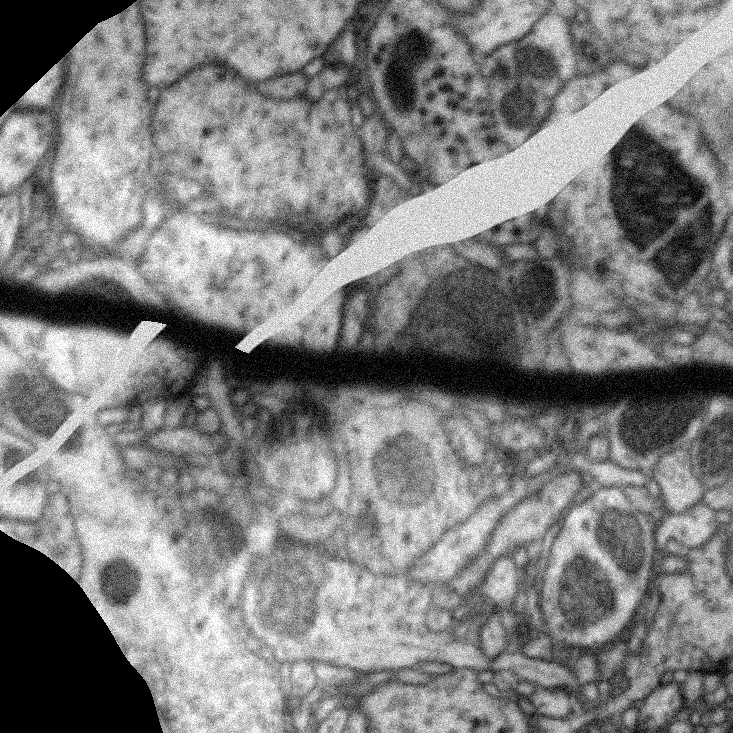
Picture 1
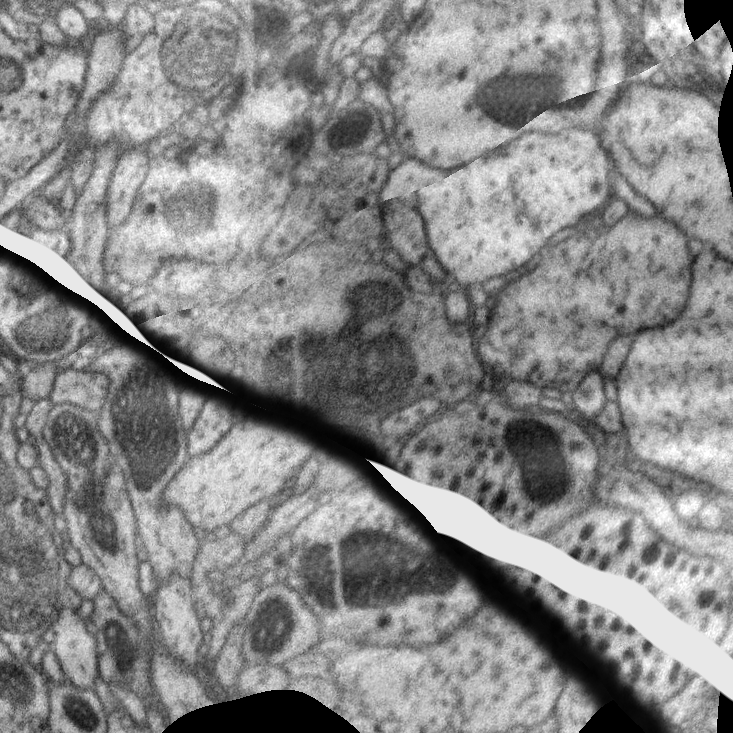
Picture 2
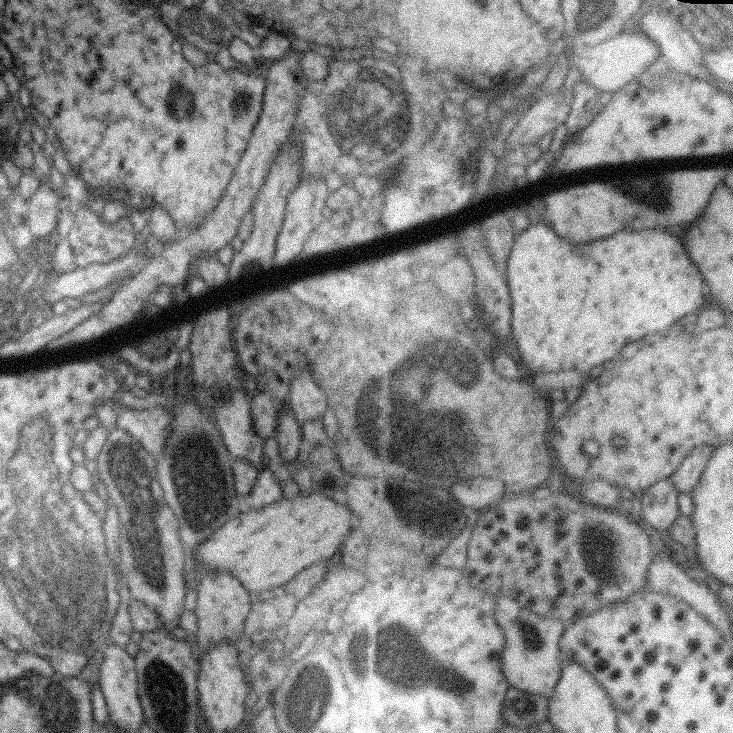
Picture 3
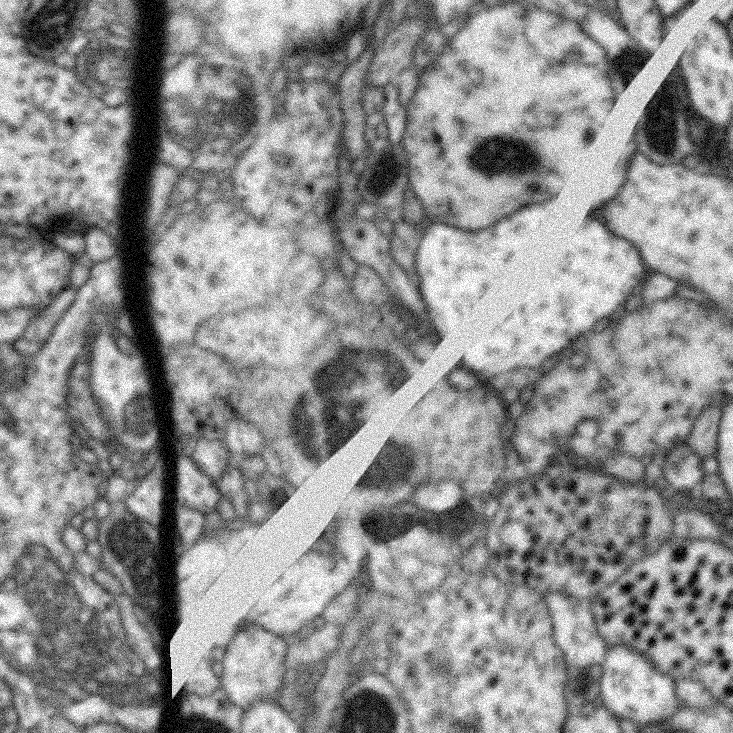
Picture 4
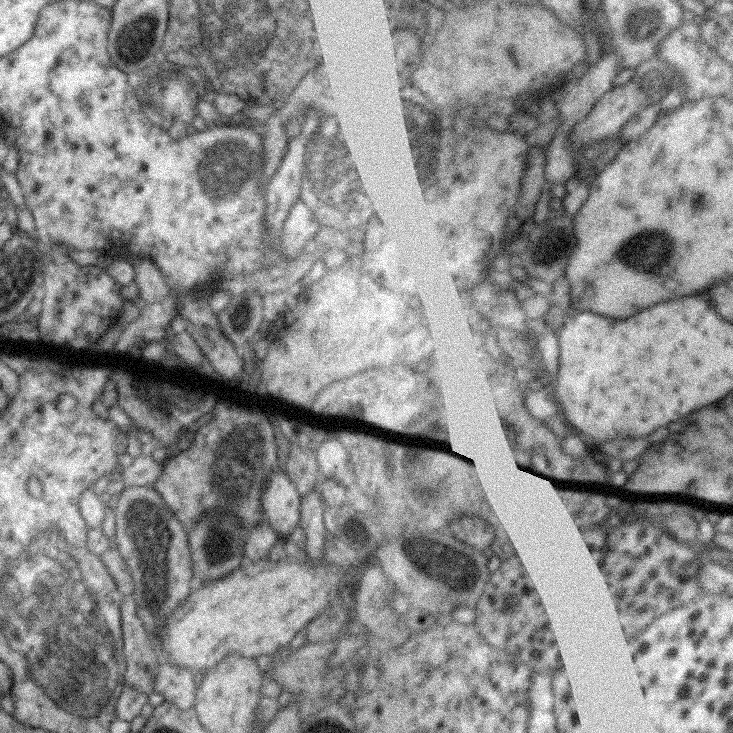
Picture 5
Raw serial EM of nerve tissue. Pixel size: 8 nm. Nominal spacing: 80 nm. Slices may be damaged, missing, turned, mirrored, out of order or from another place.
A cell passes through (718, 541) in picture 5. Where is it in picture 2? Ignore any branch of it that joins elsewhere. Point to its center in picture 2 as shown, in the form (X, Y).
(590, 399)

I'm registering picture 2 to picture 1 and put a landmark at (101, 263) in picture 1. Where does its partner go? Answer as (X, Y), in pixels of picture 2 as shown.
(616, 102)

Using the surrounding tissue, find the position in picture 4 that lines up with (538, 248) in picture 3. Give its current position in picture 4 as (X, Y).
(440, 240)

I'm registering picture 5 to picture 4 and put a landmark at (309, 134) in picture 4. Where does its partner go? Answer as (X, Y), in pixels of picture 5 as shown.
(482, 191)

